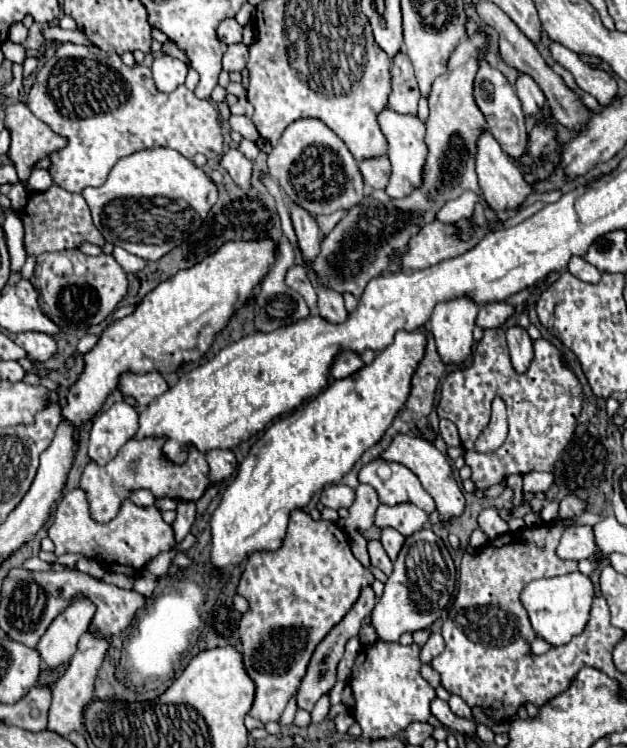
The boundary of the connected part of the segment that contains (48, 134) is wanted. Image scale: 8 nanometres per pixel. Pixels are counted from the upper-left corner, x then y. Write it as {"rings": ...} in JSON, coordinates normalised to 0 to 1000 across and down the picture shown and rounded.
{"rings":[[[37,135],[18,138],[8,146],[8,170],[18,175],[18,197],[11,202],[11,210],[24,221],[30,242],[37,247],[43,245],[53,221],[62,213],[104,194],[104,186],[91,183],[91,178],[62,162]]]}

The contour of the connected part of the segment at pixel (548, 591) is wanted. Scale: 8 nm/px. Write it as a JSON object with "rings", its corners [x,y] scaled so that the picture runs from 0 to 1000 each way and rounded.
{"rings":[[[917,763],[907,769],[895,769],[895,771],[847,777],[831,790],[831,806],[844,822],[853,849],[869,854],[879,865],[895,865],[895,862],[904,862],[914,852],[930,846],[930,841],[939,830],[946,790],[949,787],[946,787],[943,774],[936,769]]]}

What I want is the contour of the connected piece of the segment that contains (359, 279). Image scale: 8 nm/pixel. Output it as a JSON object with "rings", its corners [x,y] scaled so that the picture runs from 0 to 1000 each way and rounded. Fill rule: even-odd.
{"rings":[[[764,36],[751,49],[742,49],[729,66],[722,68],[722,76],[716,79],[713,95],[697,103],[691,111],[687,127],[684,127],[684,162],[681,162],[681,180],[678,191],[684,197],[681,207],[681,221],[678,221],[678,237],[675,247],[662,253],[652,263],[646,266],[627,266],[620,271],[608,271],[595,263],[582,263],[576,274],[566,274],[563,279],[553,282],[553,287],[537,298],[537,303],[515,320],[512,325],[512,344],[499,349],[499,360],[512,365],[512,376],[525,381],[528,386],[537,386],[541,392],[563,392],[566,397],[576,397],[582,381],[595,373],[611,368],[608,360],[614,360],[614,338],[627,333],[627,328],[640,328],[665,301],[678,301],[678,295],[691,295],[694,285],[719,266],[729,266],[738,255],[758,255],[764,261],[764,247],[761,247],[761,234],[758,234],[758,202],[761,202],[761,178],[774,172],[774,156],[764,148],[758,130],[754,130],[754,108],[758,98],[764,92],[764,79],[770,79],[770,66],[780,60],[783,49],[774,36]]]}

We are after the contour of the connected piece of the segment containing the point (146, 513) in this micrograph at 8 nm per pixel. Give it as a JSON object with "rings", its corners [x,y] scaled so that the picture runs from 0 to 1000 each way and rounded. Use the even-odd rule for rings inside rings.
{"rings":[[[129,654],[110,656],[97,667],[88,683],[88,694],[78,705],[78,718],[88,726],[88,742],[129,739],[132,745],[152,747],[167,763],[196,766],[206,771],[215,771],[244,745],[250,745],[257,737],[266,737],[279,726],[276,705],[260,697],[250,678],[219,678],[203,667],[190,689],[180,697],[161,702],[145,694],[136,659]]]}

